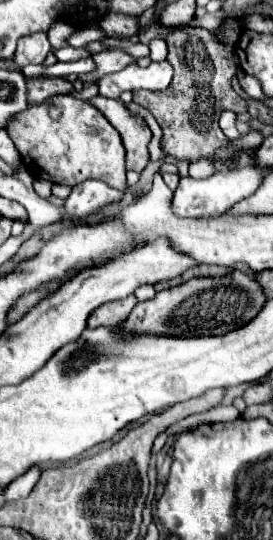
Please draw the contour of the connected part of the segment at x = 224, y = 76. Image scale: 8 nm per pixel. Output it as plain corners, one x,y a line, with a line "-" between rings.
200,28
200,36
196,30
190,30
190,42
186,42
186,30
170,30
166,36
168,56
166,60
174,68
174,80
166,90
150,92
150,90
134,90
134,102
152,112
156,122
164,132
162,146
170,158
184,162
210,160
216,170
228,170
238,160
238,150
232,142
222,134
218,126
218,118
224,110
246,112
246,102
232,90
232,76
236,74
236,54
230,46
218,46
212,34

